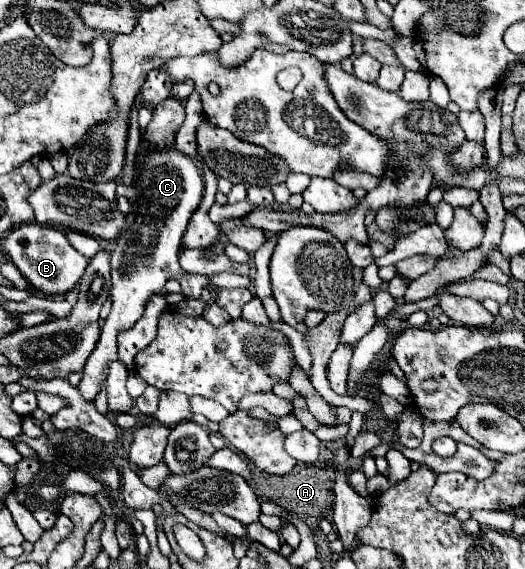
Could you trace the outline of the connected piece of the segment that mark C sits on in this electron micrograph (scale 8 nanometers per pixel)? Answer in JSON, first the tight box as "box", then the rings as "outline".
{"box":[79,145,205,401],"outline":[[[169,145],[165,149],[139,153],[135,189],[139,191],[139,197],[131,203],[135,209],[133,225],[129,231],[121,233],[121,237],[117,239],[117,247],[111,253],[113,307],[109,317],[105,319],[105,327],[101,329],[103,335],[99,337],[95,351],[83,367],[83,379],[79,383],[79,393],[87,401],[95,401],[103,381],[107,379],[109,365],[119,359],[117,335],[137,323],[149,297],[163,291],[169,279],[183,277],[183,269],[179,267],[181,237],[191,215],[197,211],[203,199],[205,179],[189,155],[175,149],[175,145]]]}

